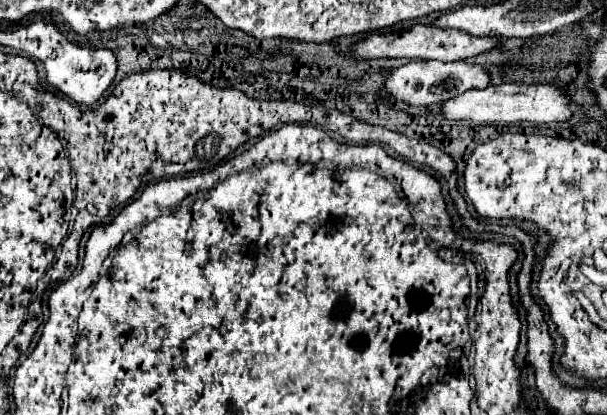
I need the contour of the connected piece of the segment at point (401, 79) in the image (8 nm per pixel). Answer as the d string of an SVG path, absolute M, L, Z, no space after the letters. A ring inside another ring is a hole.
M415 61L415 63L395 69L387 77L385 85L387 85L387 91L395 99L405 101L407 105L431 105L431 103L453 99L469 89L485 89L489 85L489 73L481 65L471 65L465 61L453 61L453 63Z

